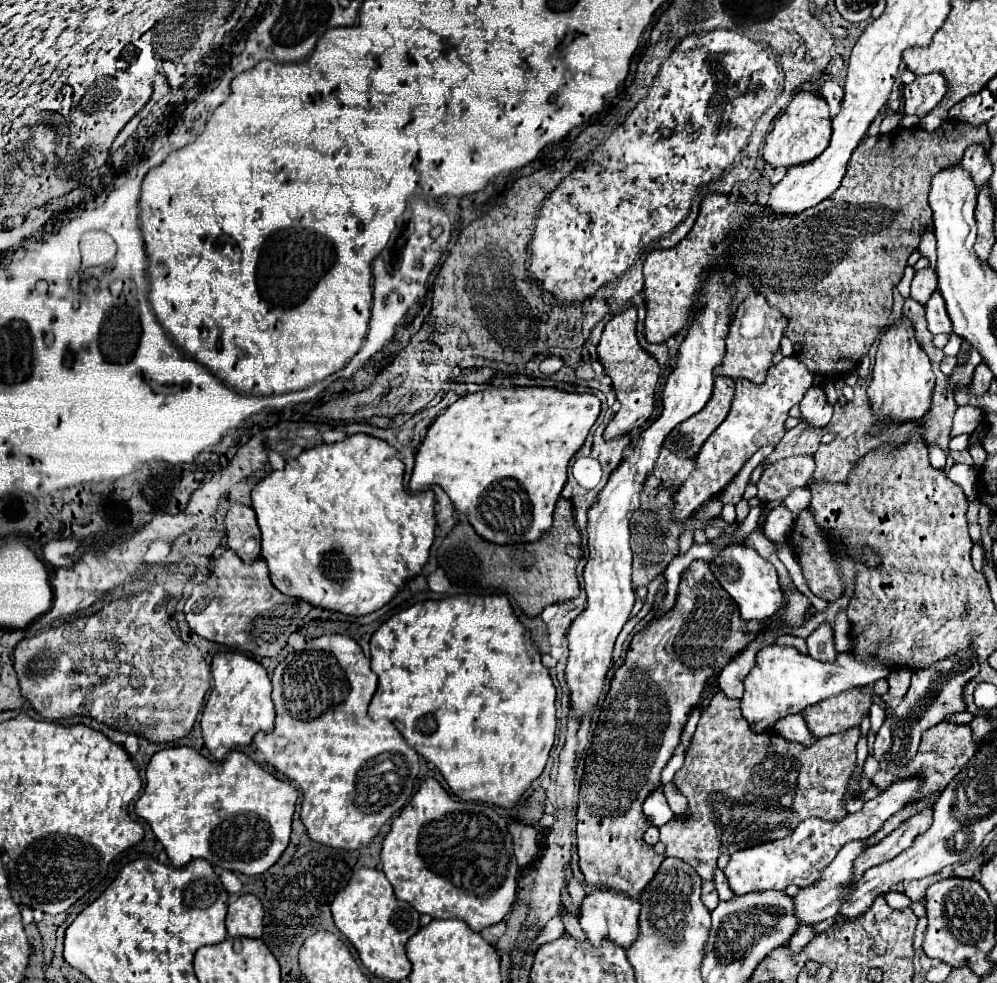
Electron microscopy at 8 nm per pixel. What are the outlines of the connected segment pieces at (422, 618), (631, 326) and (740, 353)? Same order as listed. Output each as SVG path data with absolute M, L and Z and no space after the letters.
M458 594L442 600L426 600L418 602L392 618L388 618L370 638L370 656L372 656L372 670L378 676L378 690L370 702L368 714L370 718L388 718L404 736L406 744L414 748L424 760L432 762L442 776L446 778L450 790L460 796L462 800L482 800L490 802L502 808L512 808L518 798L526 792L526 788L536 780L548 760L550 748L554 744L554 730L556 730L556 710L554 710L554 700L556 700L556 688L550 678L548 668L540 662L540 652L532 646L526 628L518 620L518 616L512 610L510 600L504 594L494 594L494 596L474 596L474 594Z
M630 306L628 310L616 314L604 326L604 332L598 344L598 360L602 362L606 374L612 378L612 388L616 392L618 402L622 404L622 408L616 412L616 416L604 430L606 440L628 434L632 428L640 428L652 416L652 410L654 410L654 388L658 382L660 366L658 366L658 360L638 344L636 320L638 320L636 306Z
M750 294L732 314L732 320L728 324L724 362L714 370L714 376L746 378L754 384L762 384L766 370L772 366L774 352L780 348L780 338L786 326L788 320L784 318L782 312L772 308L760 294Z

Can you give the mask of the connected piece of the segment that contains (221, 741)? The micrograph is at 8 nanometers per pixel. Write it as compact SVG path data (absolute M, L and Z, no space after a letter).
M218 652L212 658L214 688L206 700L202 712L202 736L204 744L216 760L224 760L230 750L248 746L256 732L274 730L274 702L272 702L272 680L266 668L254 658L242 652Z

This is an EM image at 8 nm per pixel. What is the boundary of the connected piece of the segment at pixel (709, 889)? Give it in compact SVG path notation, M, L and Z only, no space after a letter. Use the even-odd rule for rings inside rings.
M704 882L702 884L702 902L706 904L708 910L714 910L718 906L718 894L716 894L716 888L712 882Z

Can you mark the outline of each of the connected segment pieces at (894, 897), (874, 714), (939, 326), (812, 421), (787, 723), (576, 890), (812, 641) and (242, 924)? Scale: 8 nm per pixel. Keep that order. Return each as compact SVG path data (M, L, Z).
M888 892L884 898L896 910L906 910L906 908L912 906L912 900L906 894L902 894L902 892Z
M872 706L872 710L870 710L870 732L878 732L878 728L882 726L882 722L884 722L884 718L886 718L886 714L884 714L884 710L880 708L880 706Z
M938 290L930 296L926 304L926 320L928 320L928 330L932 334L952 332L950 316L946 316L946 304L942 304L942 294Z
M812 386L802 402L800 402L800 412L802 412L802 420L810 426L810 428L822 428L832 420L832 406L826 402L826 394L820 386Z
M800 714L794 716L786 716L782 720L778 720L778 724L774 726L774 732L778 732L780 736L784 736L786 740L794 740L794 742L802 742L806 746L810 746L814 742L814 736L810 734L810 730L806 728L806 722Z
M572 878L570 884L568 884L568 894L570 894L572 904L574 904L576 908L580 908L580 906L582 906L582 900L584 900L584 896L586 896L586 888L584 888L582 884L578 884L576 878Z
M822 622L808 638L808 654L822 662L834 662L838 658L836 644L834 644L834 630L830 622Z
M240 894L228 906L226 930L232 938L260 938L262 936L264 910L254 894Z

